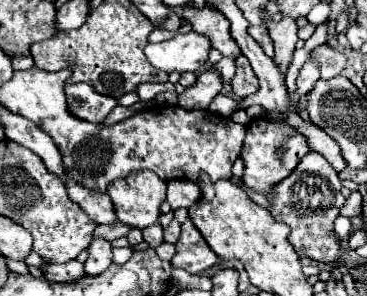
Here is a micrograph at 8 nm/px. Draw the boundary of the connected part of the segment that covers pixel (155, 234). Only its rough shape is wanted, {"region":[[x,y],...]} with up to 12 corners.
{"region":[[157,224],[143,230],[149,248],[163,244],[163,228]]}

